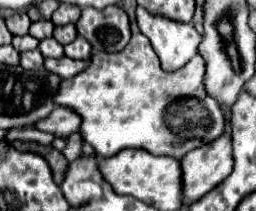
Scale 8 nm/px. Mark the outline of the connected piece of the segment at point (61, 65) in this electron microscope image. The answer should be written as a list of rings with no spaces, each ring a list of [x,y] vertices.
[[[47,58],[45,60],[45,70],[57,74],[59,78],[73,78],[77,72],[81,72],[89,62],[83,60],[73,60],[73,58]]]

